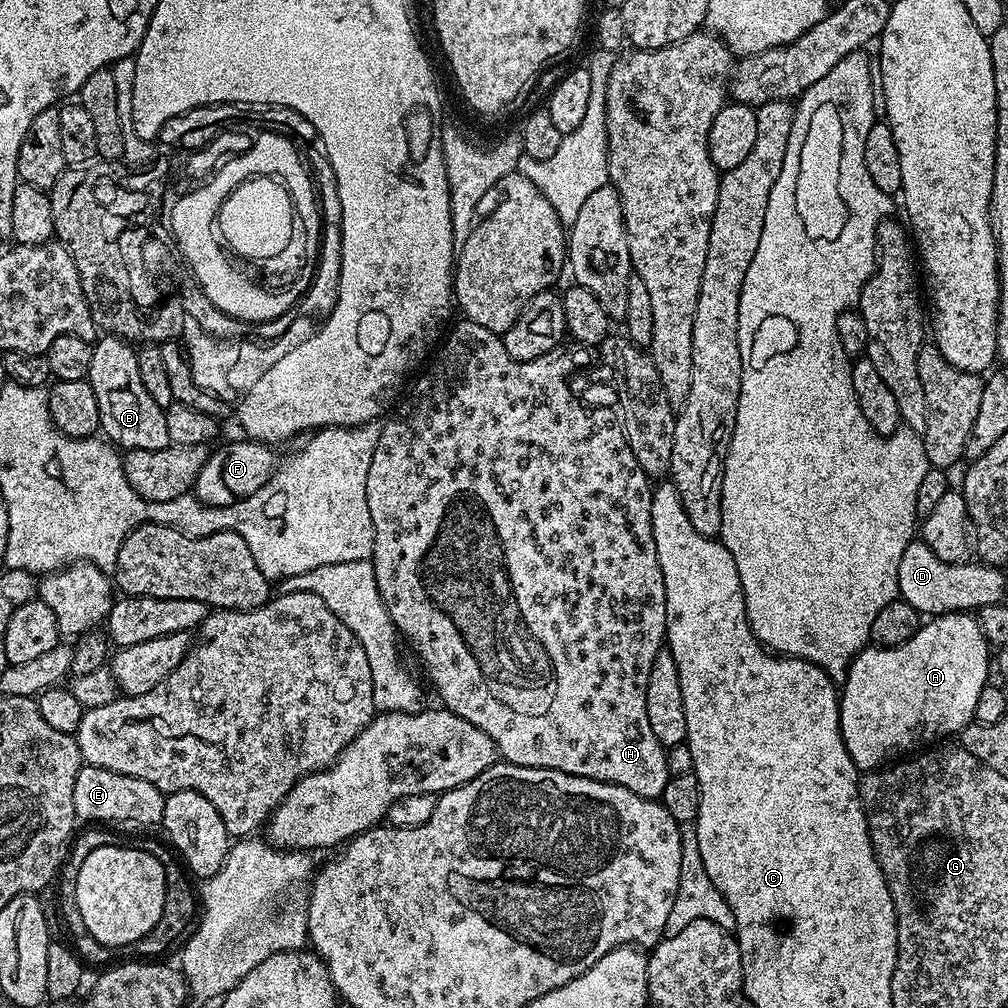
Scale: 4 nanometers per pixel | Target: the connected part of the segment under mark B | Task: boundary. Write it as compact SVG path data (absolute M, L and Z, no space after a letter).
M101 335L92 344L90 370L86 378L94 390L94 398L98 398L100 428L113 445L124 450L162 450L169 447L164 409L150 398L150 394L146 394L146 386L142 386L142 378L138 374L136 348L129 341L121 340L119 336Z

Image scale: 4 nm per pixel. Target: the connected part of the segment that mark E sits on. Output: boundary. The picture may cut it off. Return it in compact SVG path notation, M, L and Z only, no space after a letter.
M93 764L81 767L74 782L74 810L77 821L97 820L100 824L156 824L164 819L165 793L142 778L118 774Z

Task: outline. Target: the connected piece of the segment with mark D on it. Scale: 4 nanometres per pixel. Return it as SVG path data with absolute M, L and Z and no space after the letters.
M914 538L902 552L898 566L899 597L914 606L922 616L937 616L972 612L983 605L1000 604L1005 601L1006 578L1004 570L997 565L980 560L962 563L944 562L923 540Z

